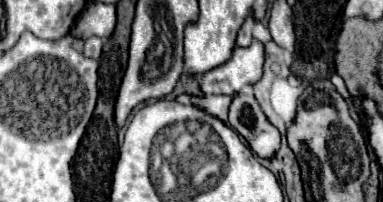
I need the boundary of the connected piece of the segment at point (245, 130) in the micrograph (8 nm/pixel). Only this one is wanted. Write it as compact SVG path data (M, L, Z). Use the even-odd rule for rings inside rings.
M240 92L234 96L230 104L228 122L232 130L246 138L258 158L270 160L280 150L280 132L268 122L254 94Z

